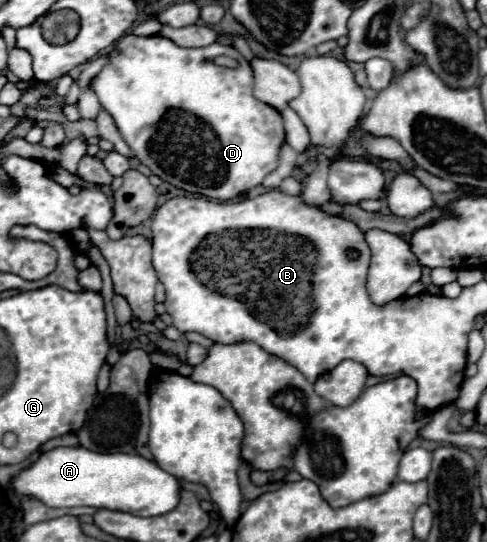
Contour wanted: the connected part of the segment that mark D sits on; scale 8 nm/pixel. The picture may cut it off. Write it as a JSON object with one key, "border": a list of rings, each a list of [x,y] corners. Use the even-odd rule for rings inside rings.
{"border":[[[129,34],[115,44],[109,64],[93,78],[93,92],[113,116],[135,158],[151,168],[155,176],[185,192],[227,202],[259,186],[277,168],[279,150],[285,144],[281,114],[253,96],[253,82],[255,76],[249,62],[233,46],[209,44],[205,48],[181,48],[167,38],[137,38]],[[221,54],[235,58],[237,68],[215,66],[211,60]]]}

